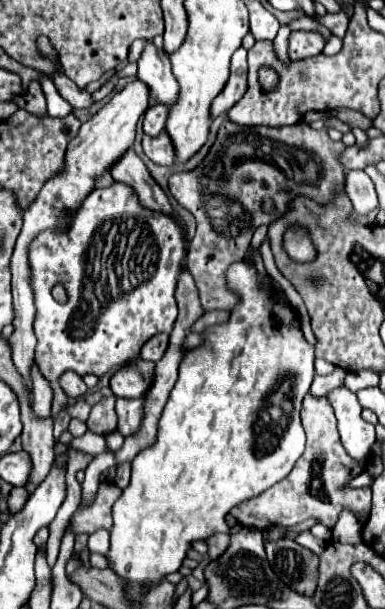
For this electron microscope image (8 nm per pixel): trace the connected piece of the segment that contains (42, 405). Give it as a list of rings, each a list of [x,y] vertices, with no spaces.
[[[32,361],[32,367],[30,367],[30,377],[32,377],[32,395],[34,395],[34,401],[32,401],[32,409],[38,417],[50,417],[50,411],[52,411],[52,387],[50,383],[46,383],[48,379],[42,377],[42,371],[38,369],[38,363]]]

